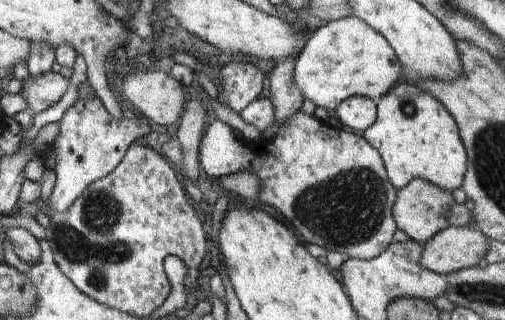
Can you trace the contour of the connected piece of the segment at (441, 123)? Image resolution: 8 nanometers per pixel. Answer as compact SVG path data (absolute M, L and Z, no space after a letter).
M403 82L386 92L376 107L377 120L361 134L381 155L397 191L413 179L429 181L449 192L462 186L468 158L459 127L441 102L415 83Z

